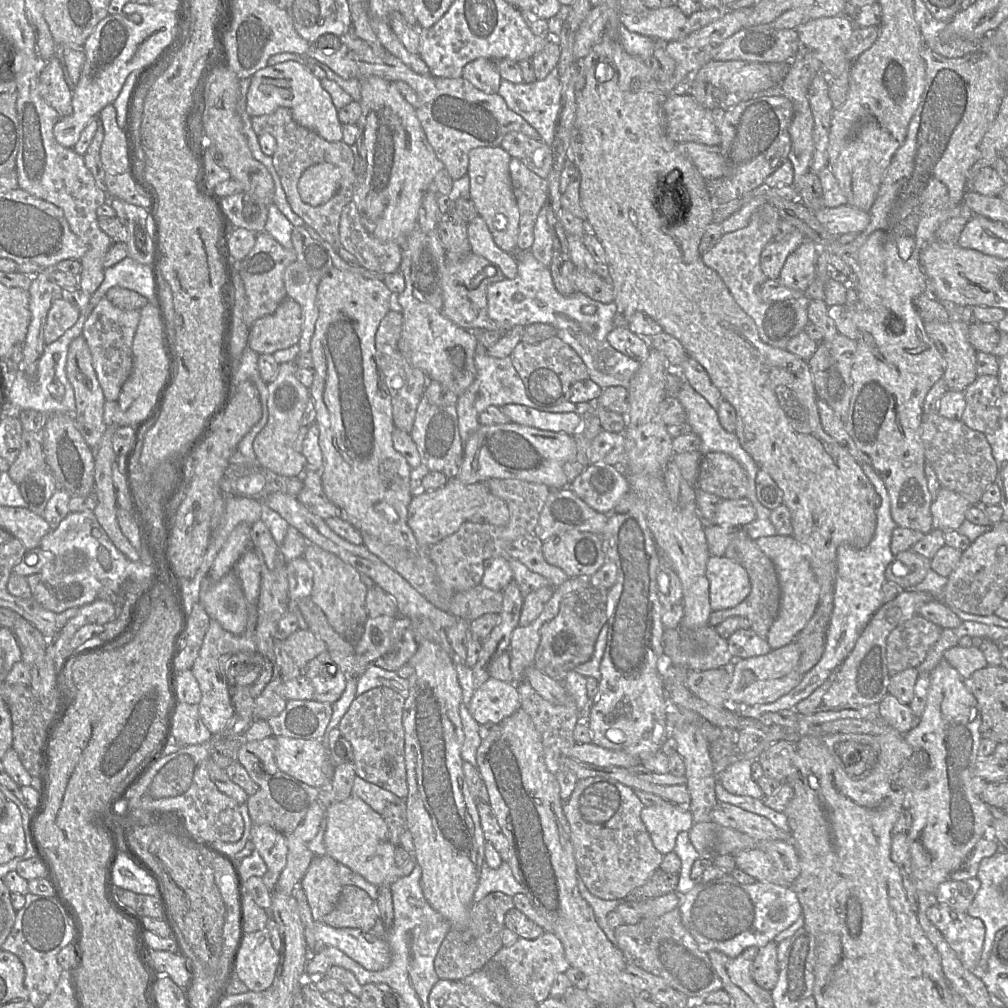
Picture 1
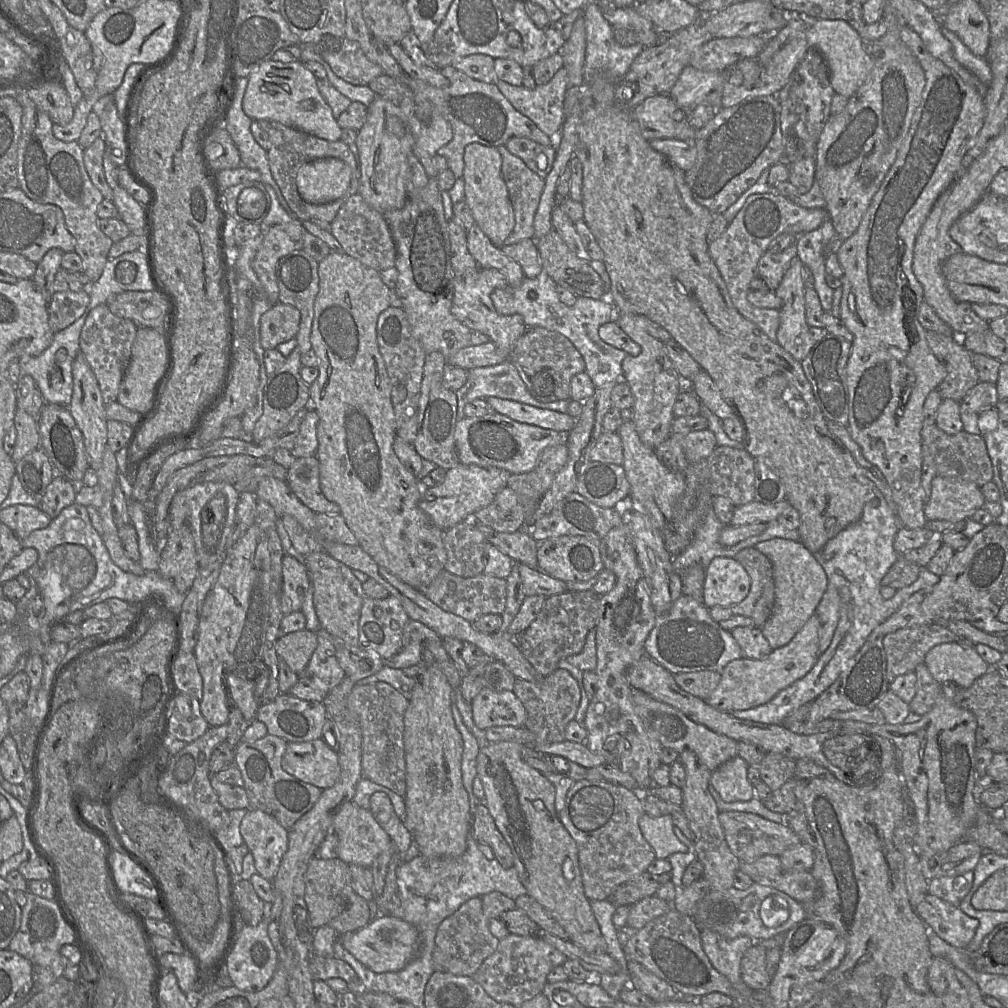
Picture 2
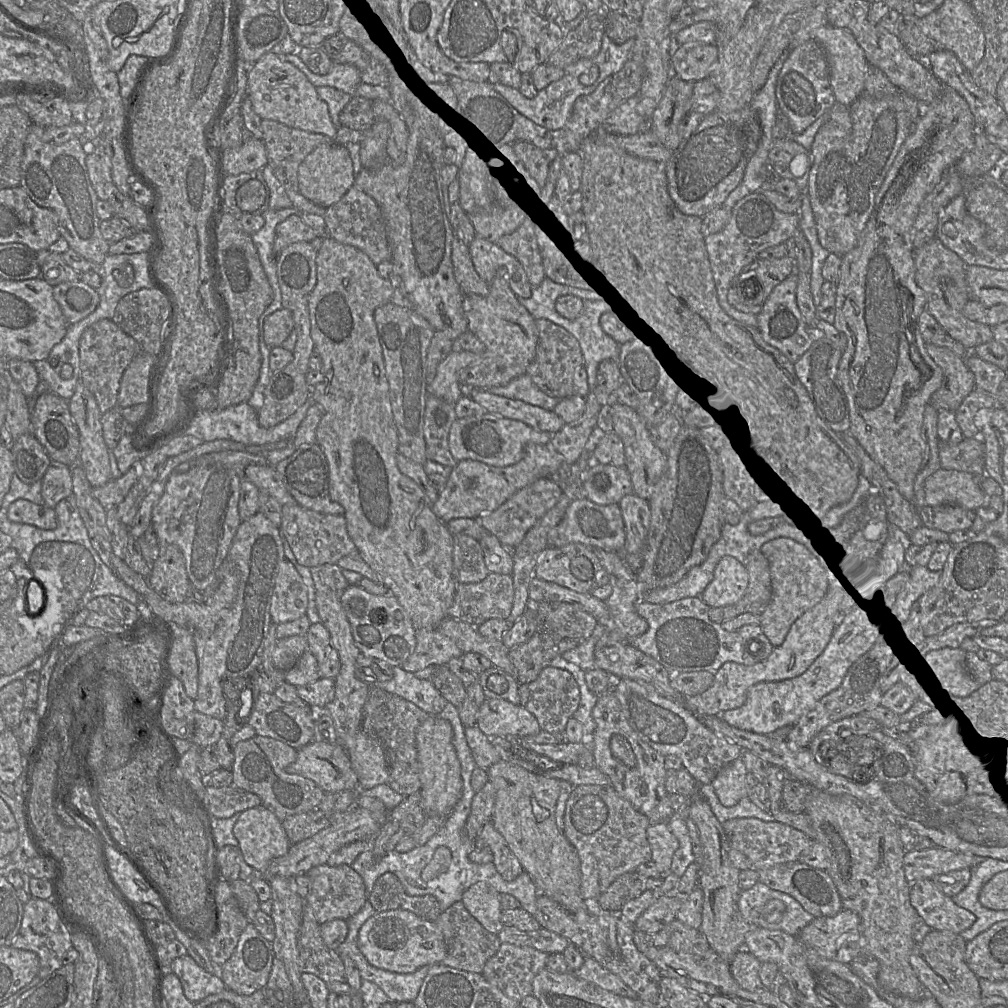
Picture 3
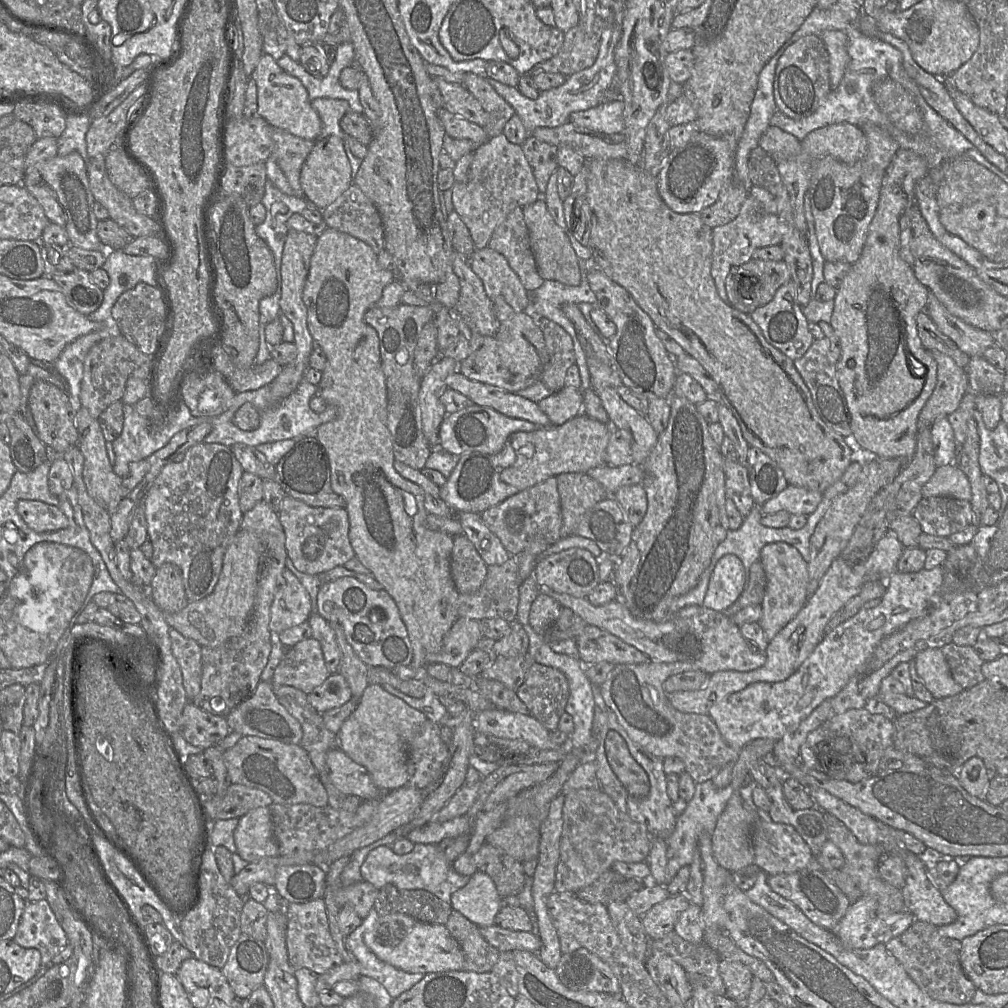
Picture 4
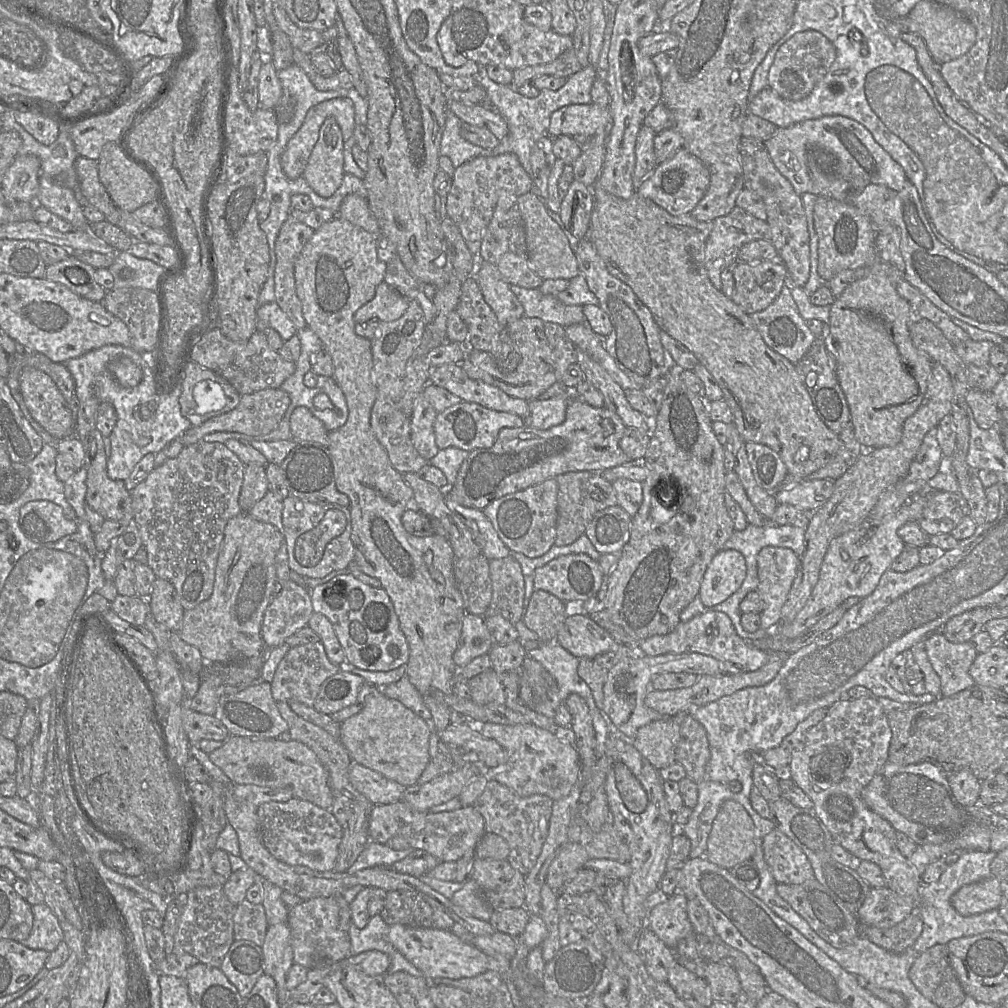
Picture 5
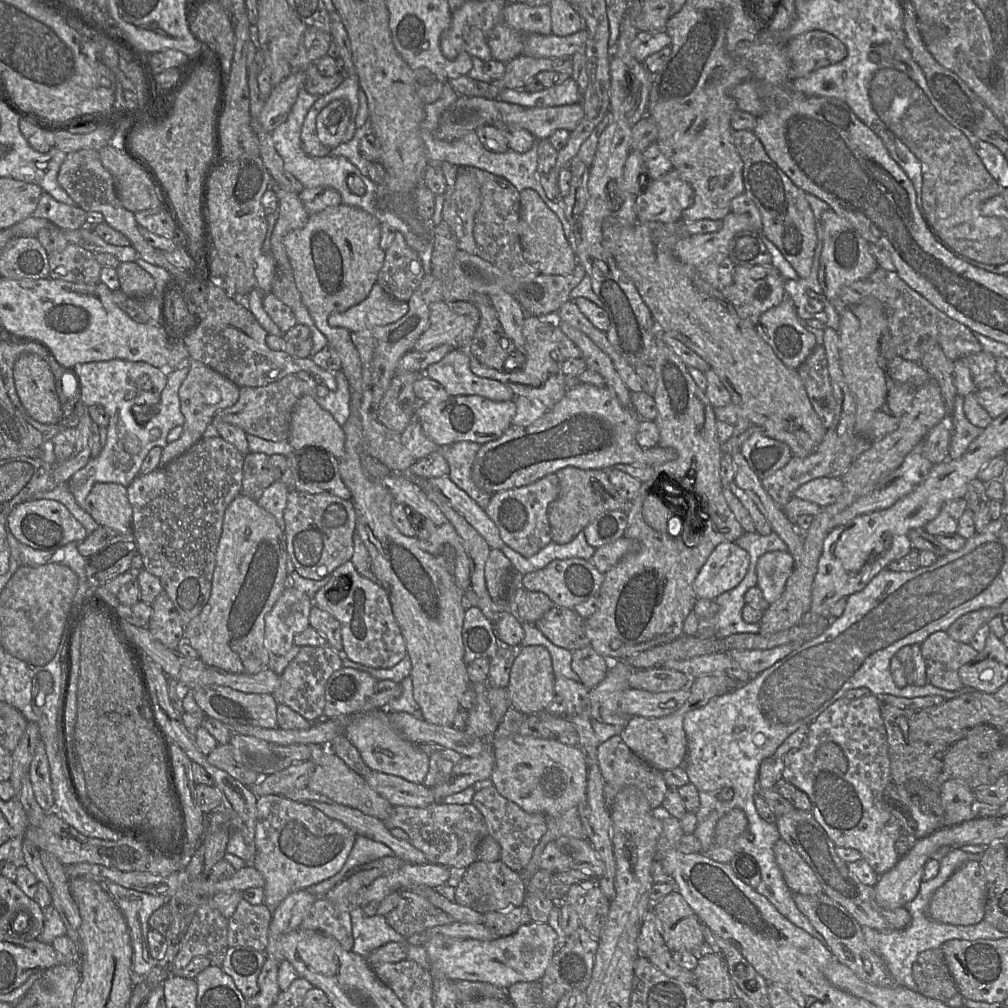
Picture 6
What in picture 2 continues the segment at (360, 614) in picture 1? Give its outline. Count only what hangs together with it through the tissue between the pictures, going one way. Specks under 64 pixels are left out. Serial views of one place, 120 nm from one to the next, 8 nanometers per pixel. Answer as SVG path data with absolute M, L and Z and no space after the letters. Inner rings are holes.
M325 551L308 554L305 563L314 587L314 607L321 629L351 646L358 646L359 620L363 600L366 597L362 588L363 583L357 579L351 568Z

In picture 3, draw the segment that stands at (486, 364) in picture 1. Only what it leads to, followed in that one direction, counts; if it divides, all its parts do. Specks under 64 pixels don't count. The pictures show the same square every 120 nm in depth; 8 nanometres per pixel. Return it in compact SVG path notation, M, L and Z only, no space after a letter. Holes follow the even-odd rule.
M527 374L514 378L507 385L492 387L488 391L509 399L521 400L547 411L553 411L559 401L542 392Z

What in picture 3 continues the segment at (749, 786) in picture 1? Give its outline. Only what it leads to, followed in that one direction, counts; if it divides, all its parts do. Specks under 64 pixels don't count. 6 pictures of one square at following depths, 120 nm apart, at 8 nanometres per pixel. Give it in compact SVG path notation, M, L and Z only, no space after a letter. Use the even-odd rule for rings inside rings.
M741 756L722 768L711 782L722 805L731 807L748 795L747 769Z

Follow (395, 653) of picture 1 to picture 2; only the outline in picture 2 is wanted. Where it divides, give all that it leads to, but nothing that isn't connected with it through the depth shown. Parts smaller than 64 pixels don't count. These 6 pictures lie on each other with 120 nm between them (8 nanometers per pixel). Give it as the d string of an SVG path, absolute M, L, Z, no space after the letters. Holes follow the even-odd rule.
M409 620L403 629L402 648L393 657L383 660L385 666L403 670L422 662L422 651L426 640L442 639L434 630L426 625Z

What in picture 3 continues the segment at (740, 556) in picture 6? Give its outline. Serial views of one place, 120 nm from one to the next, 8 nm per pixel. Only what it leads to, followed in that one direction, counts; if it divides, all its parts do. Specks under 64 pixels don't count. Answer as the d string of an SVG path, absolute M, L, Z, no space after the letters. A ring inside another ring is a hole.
M724 556L715 567L713 579L700 598L710 608L736 604L749 584L745 566L733 556Z

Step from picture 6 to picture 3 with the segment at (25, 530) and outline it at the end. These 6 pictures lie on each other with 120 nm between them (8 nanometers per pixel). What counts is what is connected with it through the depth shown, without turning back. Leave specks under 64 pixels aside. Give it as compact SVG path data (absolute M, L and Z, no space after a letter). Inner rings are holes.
M25 499L12 502L7 515L13 522L33 525L43 530L54 530L58 526L53 508L37 505Z

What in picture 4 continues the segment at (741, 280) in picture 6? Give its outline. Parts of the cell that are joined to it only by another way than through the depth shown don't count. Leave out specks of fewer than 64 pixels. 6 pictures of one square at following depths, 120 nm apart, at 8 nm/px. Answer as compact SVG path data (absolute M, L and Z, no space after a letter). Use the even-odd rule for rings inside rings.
M752 258L747 263L745 263L741 266L738 266L738 272L740 274L742 274L741 280L745 280L749 276L752 279L754 279L754 281L755 281L754 292L752 294L750 294L750 297L742 297L740 295L740 292L738 292L739 297L740 297L740 302L744 305L750 305L752 302L757 302L760 306L766 305L767 303L769 303L773 299L776 291L782 285L786 284L787 282L789 282L791 280L790 270L789 270L787 264L784 261L760 260L760 259Z

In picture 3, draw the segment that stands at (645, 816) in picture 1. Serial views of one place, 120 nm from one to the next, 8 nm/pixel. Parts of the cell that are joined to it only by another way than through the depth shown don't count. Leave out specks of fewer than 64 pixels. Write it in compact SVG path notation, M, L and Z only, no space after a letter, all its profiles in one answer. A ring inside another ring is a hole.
M666 821L650 823L646 833L652 850L652 861L662 875L668 874L673 855L679 847L677 838Z

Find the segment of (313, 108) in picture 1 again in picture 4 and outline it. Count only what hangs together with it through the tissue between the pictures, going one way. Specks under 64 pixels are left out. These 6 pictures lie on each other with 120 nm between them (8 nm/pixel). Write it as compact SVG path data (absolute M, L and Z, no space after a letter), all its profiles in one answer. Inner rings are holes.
M263 53L255 70L250 76L257 86L258 114L271 126L285 130L299 138L317 141L321 134L322 123L318 113L312 108L306 88L301 81L282 70L277 61Z

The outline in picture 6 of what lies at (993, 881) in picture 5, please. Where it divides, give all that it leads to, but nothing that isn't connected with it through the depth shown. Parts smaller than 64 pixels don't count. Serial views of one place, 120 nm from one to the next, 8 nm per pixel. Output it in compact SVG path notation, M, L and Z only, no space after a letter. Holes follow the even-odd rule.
M969 861L934 892L927 908L927 916L946 924L973 925L984 919L986 902L987 883L984 870L978 861Z

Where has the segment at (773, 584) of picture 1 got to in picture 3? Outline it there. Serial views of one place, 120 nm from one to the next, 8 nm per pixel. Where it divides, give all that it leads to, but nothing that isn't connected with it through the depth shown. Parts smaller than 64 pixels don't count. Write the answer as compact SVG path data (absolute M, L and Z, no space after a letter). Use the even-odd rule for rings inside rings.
M760 550L751 552L746 558L749 584L743 597L733 605L710 608L709 617L721 624L743 613L761 616L771 599L770 566Z

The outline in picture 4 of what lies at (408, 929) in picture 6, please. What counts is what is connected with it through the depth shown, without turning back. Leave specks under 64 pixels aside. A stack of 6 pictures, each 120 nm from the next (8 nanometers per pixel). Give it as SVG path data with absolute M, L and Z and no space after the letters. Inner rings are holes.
M387 884L379 889L379 894L374 903L374 909L380 916L402 913L427 924L445 925L453 910L451 904L441 900L426 890L405 890L392 884Z

